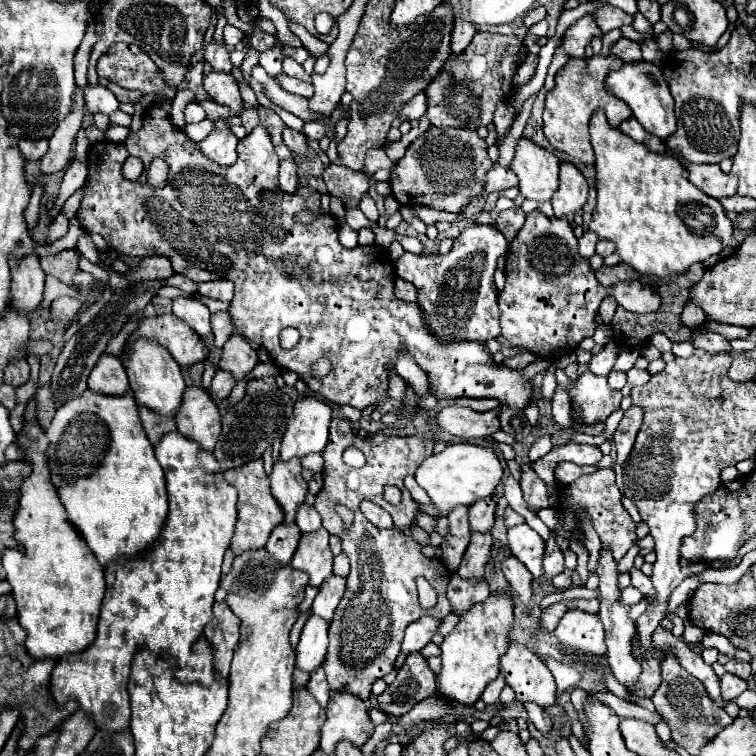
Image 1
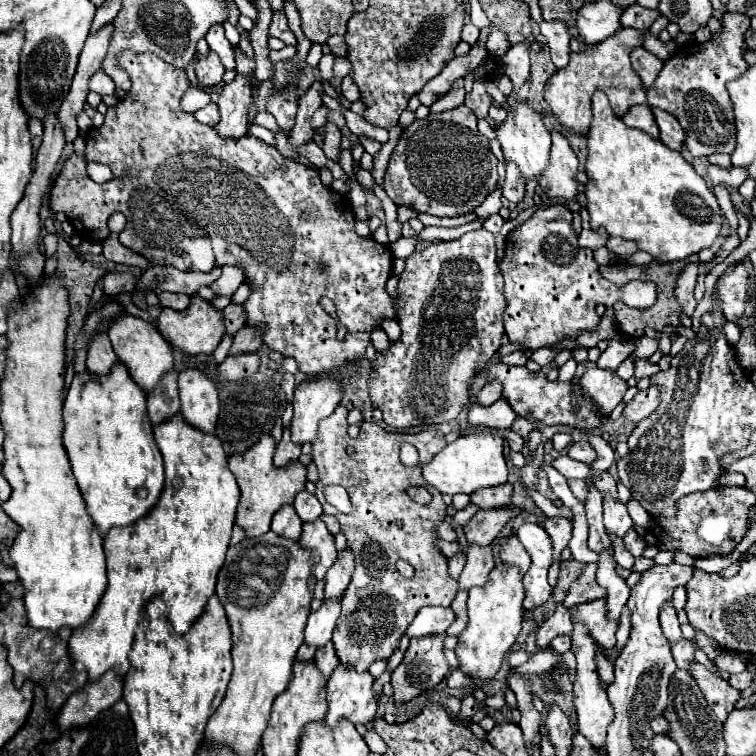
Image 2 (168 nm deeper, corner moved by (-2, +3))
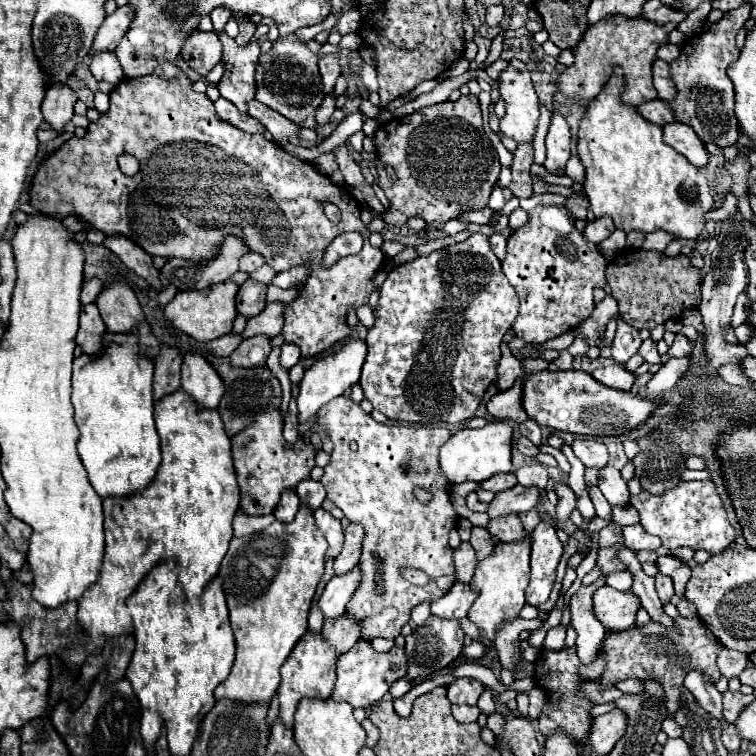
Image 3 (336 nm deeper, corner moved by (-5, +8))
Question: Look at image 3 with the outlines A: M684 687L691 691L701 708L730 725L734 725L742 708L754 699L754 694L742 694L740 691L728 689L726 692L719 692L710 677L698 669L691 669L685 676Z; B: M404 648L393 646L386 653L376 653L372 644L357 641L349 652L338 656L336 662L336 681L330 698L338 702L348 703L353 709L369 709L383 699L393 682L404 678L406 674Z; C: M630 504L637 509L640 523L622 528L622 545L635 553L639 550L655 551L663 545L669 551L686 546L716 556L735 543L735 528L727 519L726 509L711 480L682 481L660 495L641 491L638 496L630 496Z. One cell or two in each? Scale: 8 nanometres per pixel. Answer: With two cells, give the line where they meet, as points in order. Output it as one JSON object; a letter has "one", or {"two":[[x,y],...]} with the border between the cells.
{"A":{"two":[[722,693],[721,716],[724,720]]},"B":"one","C":{"two":[[640,522],[640,525],[649,533],[656,535],[662,544]]}}

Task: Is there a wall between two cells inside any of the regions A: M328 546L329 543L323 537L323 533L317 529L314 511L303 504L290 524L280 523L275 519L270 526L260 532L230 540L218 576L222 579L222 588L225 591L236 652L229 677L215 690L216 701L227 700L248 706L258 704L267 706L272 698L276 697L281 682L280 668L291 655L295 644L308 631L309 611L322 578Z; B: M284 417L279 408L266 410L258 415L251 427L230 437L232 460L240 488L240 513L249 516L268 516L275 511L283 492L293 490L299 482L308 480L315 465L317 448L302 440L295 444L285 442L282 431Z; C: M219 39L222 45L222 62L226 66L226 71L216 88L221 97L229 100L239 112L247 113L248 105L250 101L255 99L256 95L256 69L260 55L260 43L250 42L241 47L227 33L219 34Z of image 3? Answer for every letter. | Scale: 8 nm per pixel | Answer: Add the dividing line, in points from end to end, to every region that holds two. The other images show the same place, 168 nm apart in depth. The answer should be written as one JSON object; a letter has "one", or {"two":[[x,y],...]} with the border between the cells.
{"A":"one","B":"one","C":"one"}

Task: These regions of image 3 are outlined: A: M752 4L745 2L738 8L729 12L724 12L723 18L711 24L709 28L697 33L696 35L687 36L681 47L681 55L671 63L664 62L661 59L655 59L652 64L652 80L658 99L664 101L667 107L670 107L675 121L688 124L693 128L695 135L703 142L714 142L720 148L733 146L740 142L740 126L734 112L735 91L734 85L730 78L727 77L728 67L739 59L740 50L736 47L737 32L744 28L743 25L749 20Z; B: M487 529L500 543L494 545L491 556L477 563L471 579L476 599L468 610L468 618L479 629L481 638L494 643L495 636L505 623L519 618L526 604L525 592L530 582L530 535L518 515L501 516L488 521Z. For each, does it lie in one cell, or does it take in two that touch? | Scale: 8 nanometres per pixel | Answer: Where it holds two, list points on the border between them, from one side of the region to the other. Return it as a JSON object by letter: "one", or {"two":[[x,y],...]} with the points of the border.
{"A":{"two":[[669,63],[669,80],[674,86],[675,94],[663,100]]},"B":{"two":[[528,533],[519,542],[500,542]]}}

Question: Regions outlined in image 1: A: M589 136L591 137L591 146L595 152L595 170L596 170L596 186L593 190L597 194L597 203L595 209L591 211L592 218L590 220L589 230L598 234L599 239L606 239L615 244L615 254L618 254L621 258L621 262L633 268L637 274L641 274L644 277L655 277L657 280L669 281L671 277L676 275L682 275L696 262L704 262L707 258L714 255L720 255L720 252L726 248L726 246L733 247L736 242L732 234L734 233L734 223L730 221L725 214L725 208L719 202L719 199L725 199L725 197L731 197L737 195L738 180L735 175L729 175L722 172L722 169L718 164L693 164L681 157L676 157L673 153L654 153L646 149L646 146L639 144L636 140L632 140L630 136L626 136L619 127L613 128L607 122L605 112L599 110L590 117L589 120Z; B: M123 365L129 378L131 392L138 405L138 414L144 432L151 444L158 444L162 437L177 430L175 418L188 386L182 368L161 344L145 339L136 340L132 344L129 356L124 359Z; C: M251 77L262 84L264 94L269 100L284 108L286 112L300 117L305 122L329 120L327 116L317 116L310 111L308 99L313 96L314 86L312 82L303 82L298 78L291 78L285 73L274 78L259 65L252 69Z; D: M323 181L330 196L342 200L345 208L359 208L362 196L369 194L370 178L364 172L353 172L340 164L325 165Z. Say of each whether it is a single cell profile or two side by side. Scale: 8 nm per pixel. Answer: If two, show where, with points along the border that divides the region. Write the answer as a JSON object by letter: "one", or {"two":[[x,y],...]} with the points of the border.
{"A":{"two":[[678,158],[687,172],[687,179],[706,194],[718,199]]},"B":{"two":[[138,405],[147,407],[157,415],[174,419]]},"C":{"two":[[275,78],[284,89],[302,95],[307,99]]},"D":"one"}

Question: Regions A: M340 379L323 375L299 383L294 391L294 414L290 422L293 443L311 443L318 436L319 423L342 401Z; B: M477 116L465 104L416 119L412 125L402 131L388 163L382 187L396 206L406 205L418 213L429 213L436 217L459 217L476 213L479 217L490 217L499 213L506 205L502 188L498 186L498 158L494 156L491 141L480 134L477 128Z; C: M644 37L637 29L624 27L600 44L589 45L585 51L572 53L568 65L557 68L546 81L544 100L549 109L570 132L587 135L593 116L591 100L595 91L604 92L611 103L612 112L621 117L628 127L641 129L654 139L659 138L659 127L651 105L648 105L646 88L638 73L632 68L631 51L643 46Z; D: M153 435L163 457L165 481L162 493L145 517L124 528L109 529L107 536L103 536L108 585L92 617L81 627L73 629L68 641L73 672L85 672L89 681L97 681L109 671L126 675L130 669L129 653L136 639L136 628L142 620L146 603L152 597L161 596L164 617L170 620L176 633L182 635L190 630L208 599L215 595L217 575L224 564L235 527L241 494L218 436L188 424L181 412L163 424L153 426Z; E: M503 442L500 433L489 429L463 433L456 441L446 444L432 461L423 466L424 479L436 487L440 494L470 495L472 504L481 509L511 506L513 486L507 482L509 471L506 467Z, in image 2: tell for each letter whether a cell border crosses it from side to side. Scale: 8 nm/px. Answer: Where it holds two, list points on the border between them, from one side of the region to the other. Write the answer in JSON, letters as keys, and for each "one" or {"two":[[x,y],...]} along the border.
{"A":"one","B":{"two":[[497,185],[484,199],[472,211]]},"C":{"two":[[646,102],[634,104],[622,117]]},"D":"one","E":{"two":[[507,482],[476,489],[470,495]]}}

